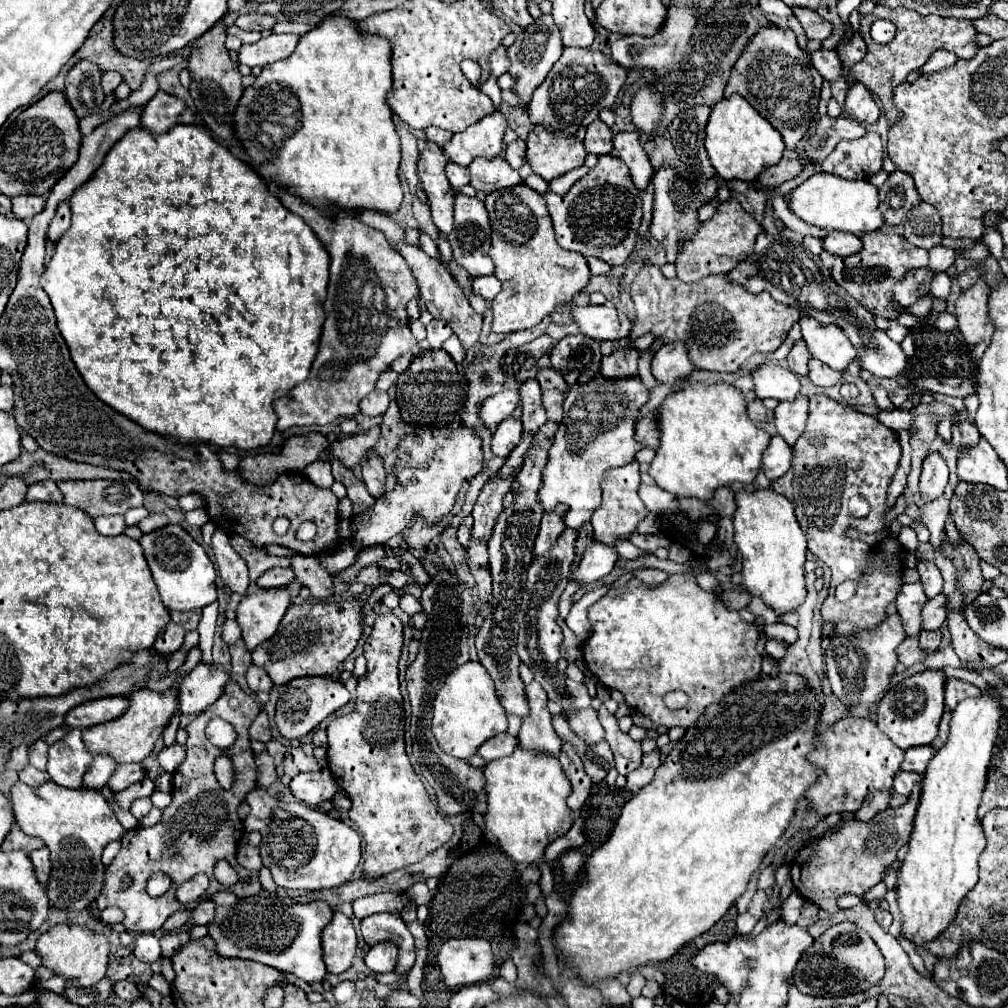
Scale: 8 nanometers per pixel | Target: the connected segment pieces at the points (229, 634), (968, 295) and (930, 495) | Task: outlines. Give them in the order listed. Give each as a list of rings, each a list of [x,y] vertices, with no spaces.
[[[226,621],[222,625],[222,639],[228,643],[228,645],[236,645],[236,641],[240,639],[240,627],[236,621]]]
[[[978,281],[956,299],[958,329],[968,347],[990,341],[992,325],[988,321],[988,293],[990,287]]]
[[[938,451],[930,453],[930,457],[924,459],[924,469],[920,477],[920,493],[926,501],[936,499],[938,495],[944,493],[948,481],[948,467],[944,457],[940,457]]]

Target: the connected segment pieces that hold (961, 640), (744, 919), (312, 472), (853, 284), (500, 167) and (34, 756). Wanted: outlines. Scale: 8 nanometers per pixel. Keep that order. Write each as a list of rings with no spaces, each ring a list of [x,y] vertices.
[[[948,607],[948,627],[952,633],[952,647],[966,669],[984,671],[1006,661],[1006,651],[982,643],[982,639],[978,639],[974,631],[968,627],[962,613],[960,611],[954,613],[950,607]]]
[[[740,913],[738,915],[738,933],[750,933],[752,929],[754,929],[754,925],[756,925],[756,917],[752,915],[752,913]]]
[[[314,461],[304,469],[304,475],[318,487],[330,487],[334,483],[330,473],[330,461]]]
[[[874,231],[866,233],[862,237],[862,251],[848,255],[848,257],[838,257],[828,251],[820,253],[820,259],[826,267],[830,267],[832,279],[848,291],[850,297],[854,297],[858,303],[862,303],[874,317],[882,315],[886,319],[898,319],[902,311],[894,307],[894,293],[892,287],[906,277],[908,271],[912,269],[924,269],[928,263],[928,251],[918,249],[912,243],[906,241],[906,237],[896,235],[896,233],[886,233],[886,231]]]
[[[504,157],[494,159],[474,159],[470,165],[470,185],[476,191],[492,193],[504,187],[512,187],[522,183],[518,171],[514,171]]]
[[[38,739],[30,747],[30,765],[34,765],[40,771],[44,771],[46,769],[46,761],[48,761],[48,747],[50,745],[44,739]]]

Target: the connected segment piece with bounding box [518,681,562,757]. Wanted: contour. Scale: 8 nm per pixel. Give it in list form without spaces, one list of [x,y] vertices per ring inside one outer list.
[[[532,681],[526,685],[526,697],[530,703],[530,713],[522,719],[522,727],[518,733],[520,747],[558,757],[562,741],[552,727],[552,715],[546,707],[546,691],[538,681]]]

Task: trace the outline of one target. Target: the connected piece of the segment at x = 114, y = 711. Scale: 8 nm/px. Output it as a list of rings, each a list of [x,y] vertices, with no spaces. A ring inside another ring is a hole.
[[[102,697],[102,699],[92,699],[86,703],[80,703],[68,711],[64,717],[64,725],[68,727],[90,727],[96,723],[104,723],[110,719],[116,719],[124,713],[128,705],[128,699],[124,697]]]

